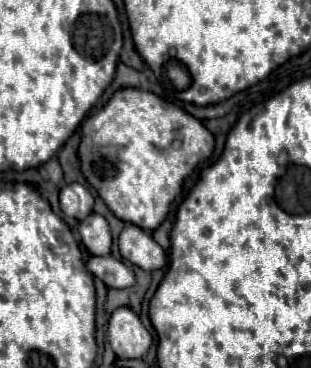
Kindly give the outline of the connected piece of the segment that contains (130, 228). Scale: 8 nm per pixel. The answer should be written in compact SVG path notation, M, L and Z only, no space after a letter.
M127 223L119 235L119 251L123 259L145 271L155 271L165 265L163 247L151 237L151 233L131 223Z

